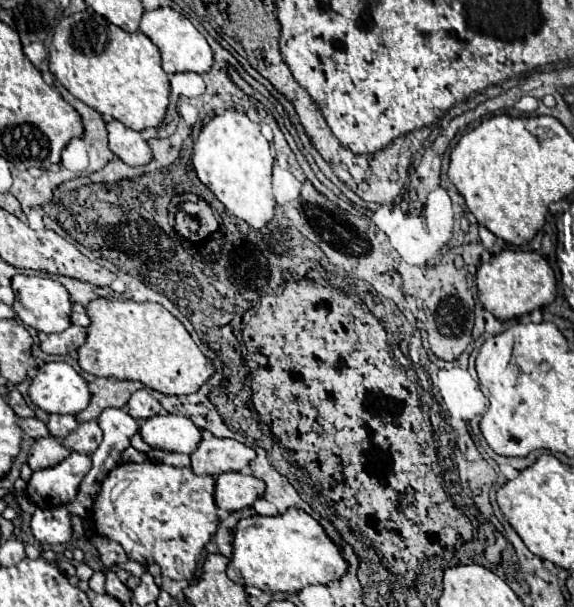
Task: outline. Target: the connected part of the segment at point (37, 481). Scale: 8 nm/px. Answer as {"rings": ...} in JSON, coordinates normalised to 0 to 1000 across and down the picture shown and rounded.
{"rings":[[[124,746],[113,759],[96,769],[82,769],[71,776],[57,776],[47,796],[47,819],[57,832],[71,839],[103,835],[124,822],[131,822],[138,796],[159,773],[159,753]]]}

